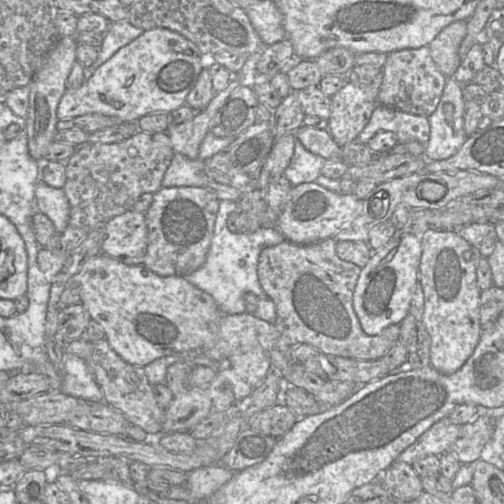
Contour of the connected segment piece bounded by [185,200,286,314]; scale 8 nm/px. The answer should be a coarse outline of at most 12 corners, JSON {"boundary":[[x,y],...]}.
{"boundary":[[220,201],[205,263],[185,276],[223,314],[246,313],[246,292],[268,298],[257,275],[275,228],[231,232],[238,208]]}

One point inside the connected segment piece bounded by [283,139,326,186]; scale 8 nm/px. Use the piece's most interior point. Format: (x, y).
(304, 167)

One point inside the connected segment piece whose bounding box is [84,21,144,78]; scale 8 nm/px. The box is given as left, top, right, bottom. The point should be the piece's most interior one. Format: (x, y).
(121, 33)

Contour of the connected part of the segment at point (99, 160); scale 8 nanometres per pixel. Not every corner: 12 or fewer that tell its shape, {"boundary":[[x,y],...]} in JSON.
{"boundary":[[166,132],[87,143],[65,162],[70,205],[58,248],[41,248],[50,287],[93,229],[162,187]]}

